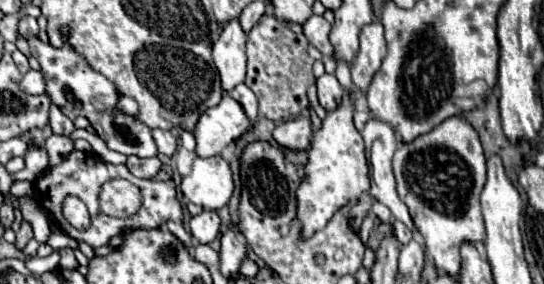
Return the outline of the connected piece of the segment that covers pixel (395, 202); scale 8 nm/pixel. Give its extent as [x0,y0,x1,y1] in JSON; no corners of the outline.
[360,119,416,233]

